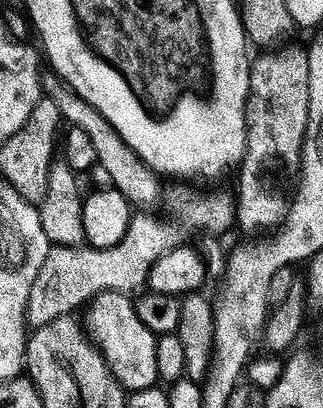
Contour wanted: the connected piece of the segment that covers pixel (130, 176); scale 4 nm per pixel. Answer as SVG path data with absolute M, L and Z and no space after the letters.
M48 73L43 76L42 91L47 98L54 101L54 105L58 105L65 124L82 129L82 133L90 137L94 150L98 153L96 162L102 169L106 169L106 173L110 173L113 188L121 191L133 208L152 209L160 199L161 180L136 156L135 151L129 149L126 141L122 141L122 137L108 124L106 117L102 117L102 113L98 113L86 101L82 101L82 97L75 95L55 74Z

